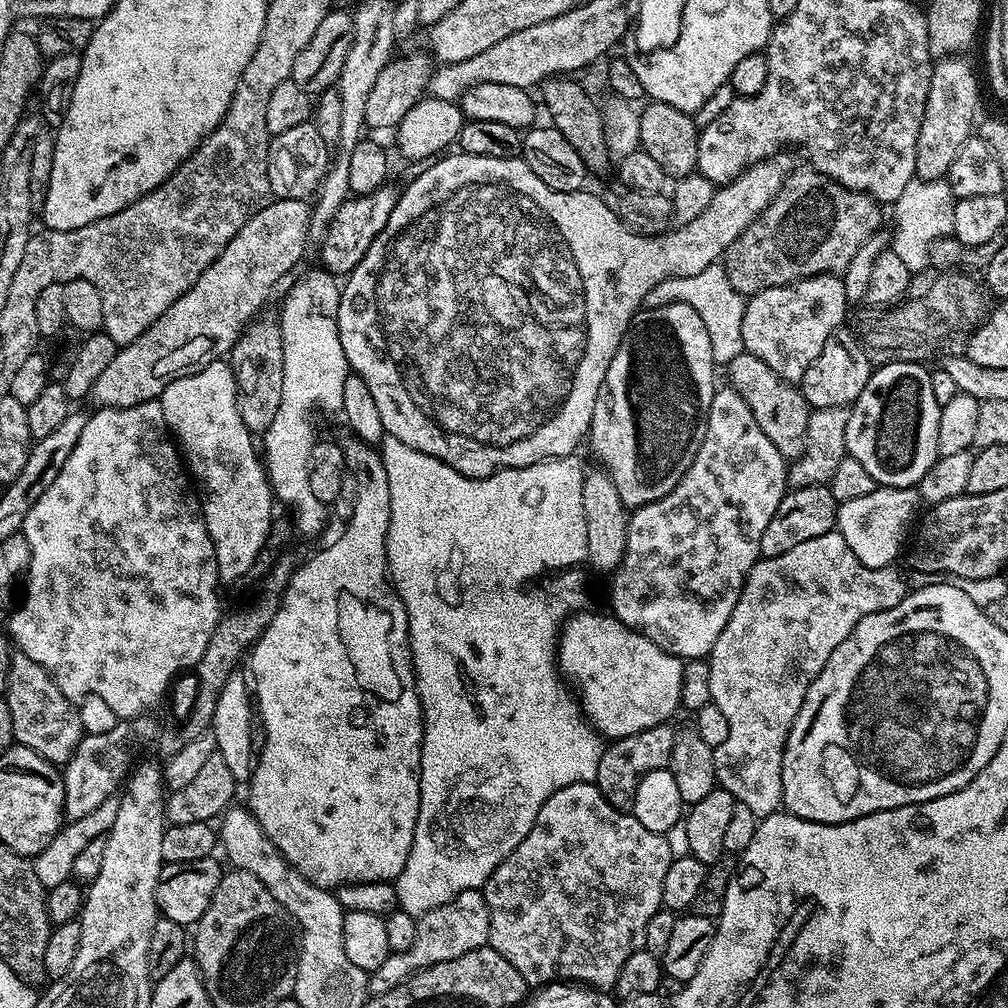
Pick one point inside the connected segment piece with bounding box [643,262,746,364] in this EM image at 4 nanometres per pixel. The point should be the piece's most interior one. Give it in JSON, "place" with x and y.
{"place":[721,308]}

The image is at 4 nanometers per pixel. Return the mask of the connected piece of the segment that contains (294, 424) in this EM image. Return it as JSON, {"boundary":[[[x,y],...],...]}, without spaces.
{"boundary":[[[317,268],[295,282],[282,304],[280,316],[278,315],[283,342],[282,399],[277,416],[262,434],[262,454],[275,499],[295,511],[293,527],[296,526],[297,530],[306,536],[320,533],[326,526],[328,516],[330,520],[329,507],[319,502],[309,487],[310,453],[316,441],[311,416],[315,409],[334,413],[340,411],[343,387],[351,373],[351,368],[346,362],[345,350],[338,336],[337,314],[340,289],[337,279],[331,273]]]}

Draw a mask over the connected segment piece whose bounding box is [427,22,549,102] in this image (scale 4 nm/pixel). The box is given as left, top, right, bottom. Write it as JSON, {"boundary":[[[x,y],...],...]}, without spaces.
{"boundary":[[[538,22],[538,26],[526,26],[526,30],[518,30],[502,38],[502,42],[494,42],[490,50],[482,50],[482,54],[474,54],[474,58],[466,58],[466,62],[440,64],[430,78],[427,95],[456,102],[470,86],[482,82],[502,82],[502,86],[532,90],[535,84],[536,87],[543,85],[547,79],[549,77],[544,73],[544,22]]]}

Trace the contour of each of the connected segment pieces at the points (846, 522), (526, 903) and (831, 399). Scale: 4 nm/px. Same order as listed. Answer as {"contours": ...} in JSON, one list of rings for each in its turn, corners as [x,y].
{"contours":[[[[878,486],[862,498],[839,501],[836,509],[835,531],[840,532],[842,538],[846,538],[846,546],[854,550],[854,558],[858,558],[862,566],[891,568],[897,563],[895,560],[899,558],[900,551],[903,548],[905,551],[909,543],[910,529],[917,519],[916,504],[920,503],[920,494],[915,487],[885,488]]],[[[595,783],[566,786],[546,798],[530,834],[484,883],[482,891],[490,910],[488,944],[530,986],[579,982],[597,990],[615,989],[626,958],[644,948],[646,922],[664,903],[662,882],[673,859],[667,835],[646,830],[631,811],[610,806]]],[[[838,330],[822,346],[822,354],[806,370],[804,377],[798,381],[798,387],[806,398],[809,409],[813,408],[848,408],[866,390],[866,382],[872,377],[874,365],[861,343],[861,337],[854,331]]]]}

